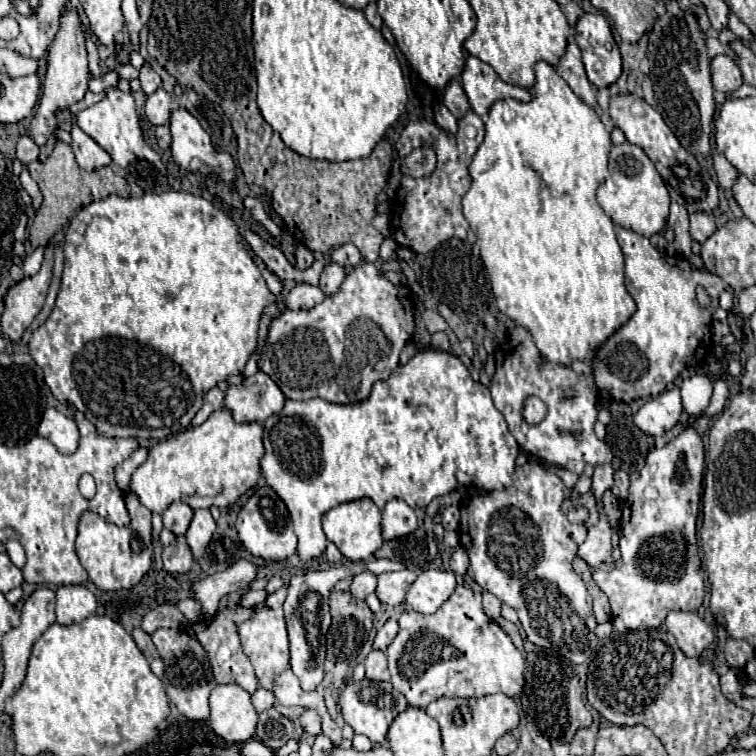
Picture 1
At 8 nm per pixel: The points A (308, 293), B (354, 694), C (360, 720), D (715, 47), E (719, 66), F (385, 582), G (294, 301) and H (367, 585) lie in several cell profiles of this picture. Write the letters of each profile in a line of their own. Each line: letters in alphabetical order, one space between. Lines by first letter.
A G
B C
D
E
F
H

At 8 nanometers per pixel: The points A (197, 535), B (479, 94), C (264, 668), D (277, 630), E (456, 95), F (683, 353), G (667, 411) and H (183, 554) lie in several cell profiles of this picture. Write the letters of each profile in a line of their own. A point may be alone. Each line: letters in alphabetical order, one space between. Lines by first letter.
A
B
C D
E
F
G
H

